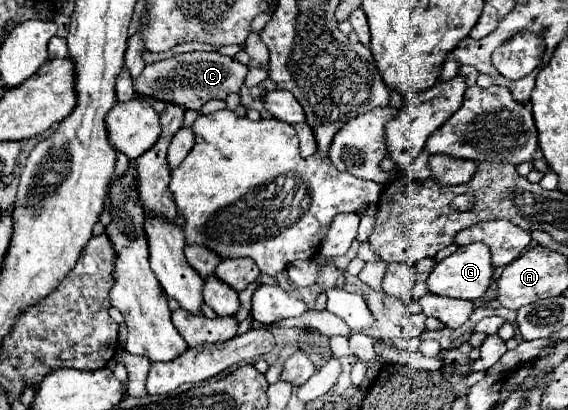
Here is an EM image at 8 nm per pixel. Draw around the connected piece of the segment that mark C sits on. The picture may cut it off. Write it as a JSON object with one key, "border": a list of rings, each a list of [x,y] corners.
{"border":[[[192,51],[192,53],[178,53],[170,59],[146,65],[144,71],[138,75],[138,79],[134,81],[134,87],[136,87],[136,93],[144,99],[180,103],[180,107],[184,109],[198,111],[210,99],[226,99],[230,93],[238,93],[246,79],[246,73],[248,73],[248,67],[236,61],[234,57]]]}

